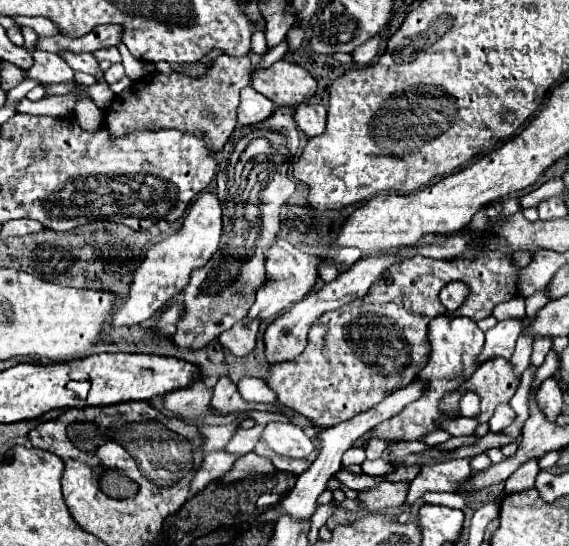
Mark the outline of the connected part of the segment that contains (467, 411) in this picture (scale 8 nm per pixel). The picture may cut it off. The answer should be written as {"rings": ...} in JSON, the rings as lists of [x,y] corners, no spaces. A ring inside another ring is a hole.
{"rings":[[[467,392],[461,396],[461,416],[473,418],[479,412],[479,396],[473,392]]]}

